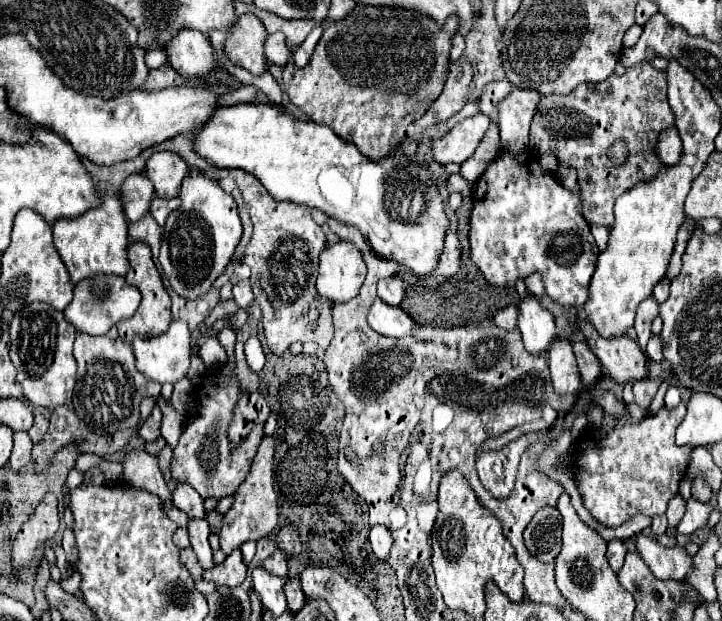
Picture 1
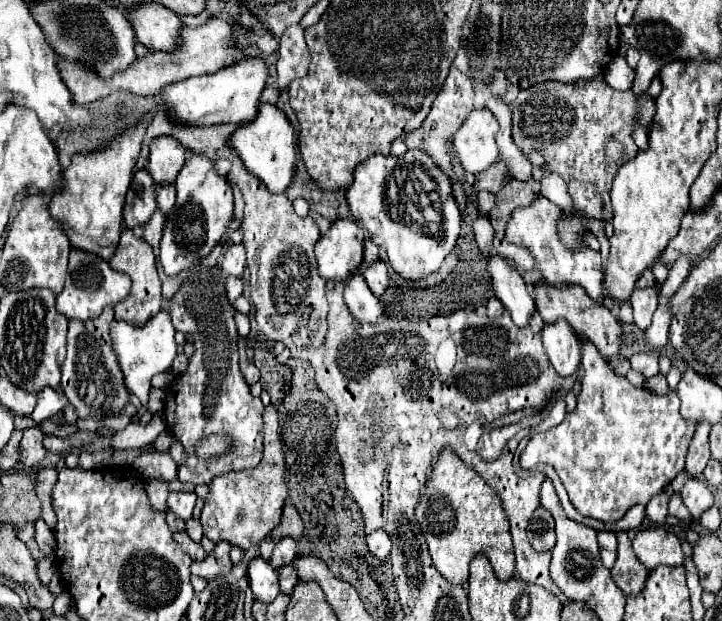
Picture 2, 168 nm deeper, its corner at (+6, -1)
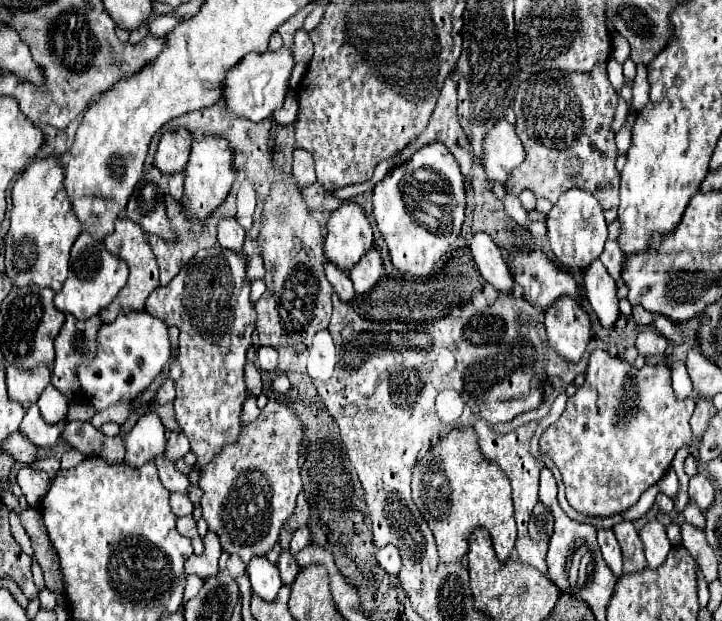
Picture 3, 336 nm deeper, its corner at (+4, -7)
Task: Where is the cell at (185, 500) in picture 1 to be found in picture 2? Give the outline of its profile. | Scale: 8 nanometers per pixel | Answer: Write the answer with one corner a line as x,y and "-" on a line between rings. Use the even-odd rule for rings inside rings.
156,448
142,452
132,466
142,478
164,478
166,482
176,480
176,462
168,452
160,452

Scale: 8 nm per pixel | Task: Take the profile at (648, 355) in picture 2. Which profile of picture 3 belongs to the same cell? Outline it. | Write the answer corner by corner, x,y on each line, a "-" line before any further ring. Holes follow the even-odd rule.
644,330
636,338
636,348
638,348
638,354
642,354
642,356
664,354
666,346
668,346
668,340
654,330

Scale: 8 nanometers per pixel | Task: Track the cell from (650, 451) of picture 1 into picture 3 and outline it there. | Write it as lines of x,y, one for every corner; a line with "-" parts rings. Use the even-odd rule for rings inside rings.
594,350
588,360
586,380
578,392
568,398
566,410
556,424
552,424
540,438
540,454
554,460
566,486
568,504
586,516
614,516
626,512
650,486
658,484
670,470
676,452
692,444
690,418
694,414
696,398
678,400
670,384
668,366
634,368
626,360
614,358
604,350

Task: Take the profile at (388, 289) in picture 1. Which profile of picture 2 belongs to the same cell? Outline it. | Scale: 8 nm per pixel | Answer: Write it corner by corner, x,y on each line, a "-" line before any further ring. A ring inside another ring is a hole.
376,260
372,262
366,270
364,270
364,280
368,284
368,288
372,290
374,296
382,296
386,286
388,286
388,268
382,260

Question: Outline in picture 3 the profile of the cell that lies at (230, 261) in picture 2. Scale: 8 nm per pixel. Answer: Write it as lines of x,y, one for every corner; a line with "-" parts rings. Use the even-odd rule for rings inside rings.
236,218
222,220
218,224
218,242
224,250
232,250
232,252
242,252
244,250
246,232
238,226

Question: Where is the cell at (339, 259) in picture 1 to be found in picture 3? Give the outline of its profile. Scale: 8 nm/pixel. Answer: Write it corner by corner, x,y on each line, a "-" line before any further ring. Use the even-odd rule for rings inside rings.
342,204
328,220
324,256
342,272
350,272
374,246
372,226
358,204

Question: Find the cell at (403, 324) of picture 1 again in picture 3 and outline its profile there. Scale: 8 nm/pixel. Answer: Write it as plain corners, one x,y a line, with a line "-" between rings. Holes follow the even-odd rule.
328,262
324,264
324,270
326,270
328,282
334,286
336,294
340,296
340,300
346,302
346,304
352,304
352,300
356,298
356,290
354,290
352,280
348,278
348,274
346,272
340,272
334,264
328,264

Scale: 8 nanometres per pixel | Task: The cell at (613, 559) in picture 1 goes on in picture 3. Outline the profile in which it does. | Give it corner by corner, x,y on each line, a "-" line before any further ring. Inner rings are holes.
598,530
598,544
602,548
602,556
608,564
608,568
616,574
622,576
622,556
620,556
620,544
614,536
612,530

